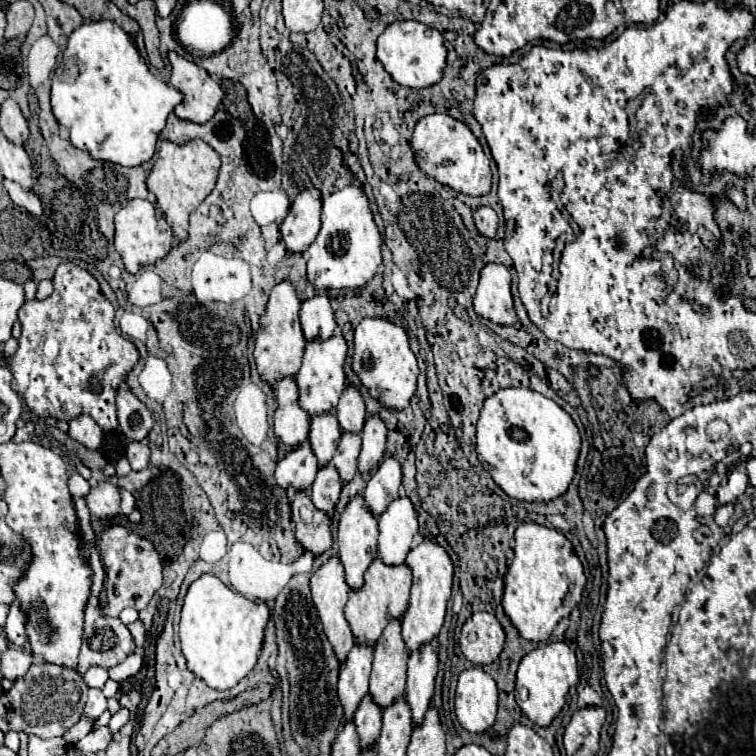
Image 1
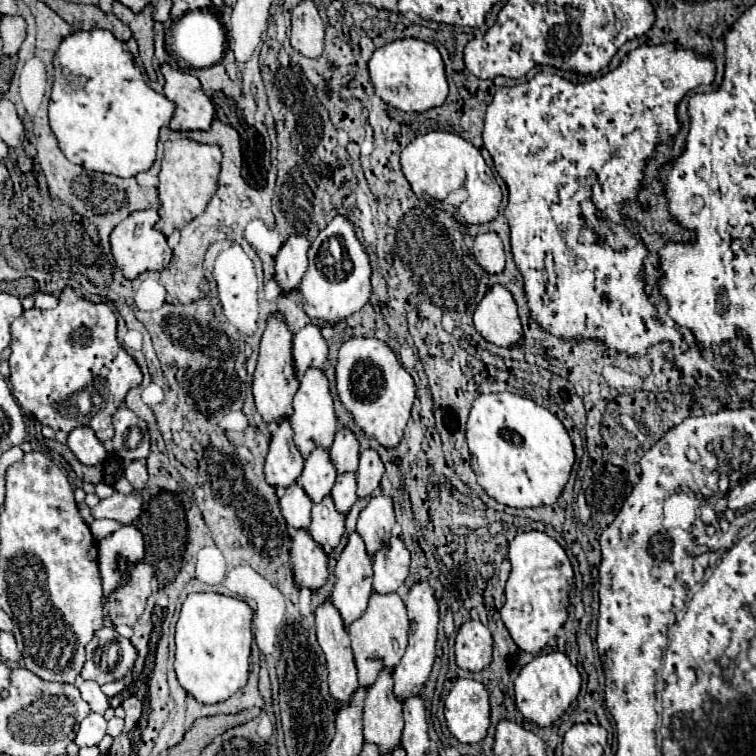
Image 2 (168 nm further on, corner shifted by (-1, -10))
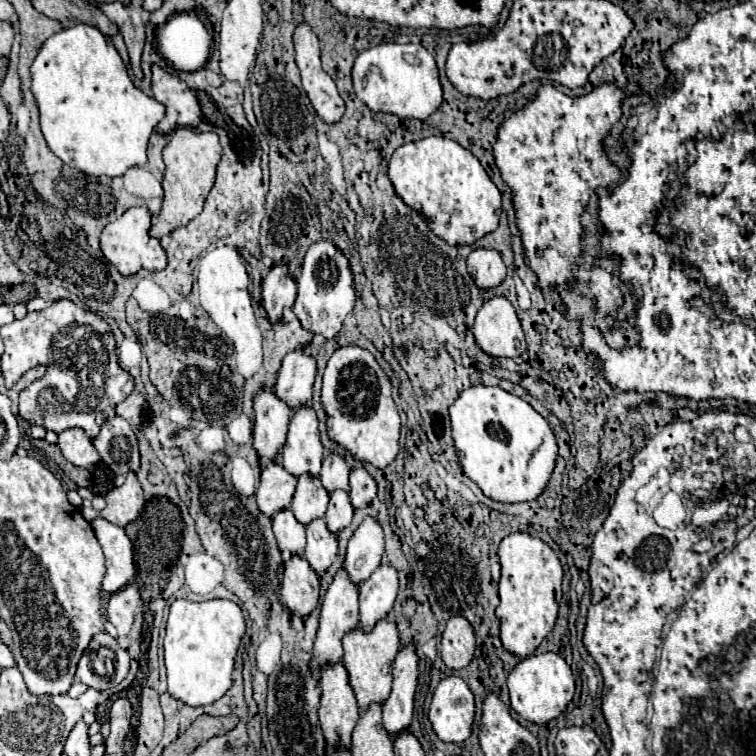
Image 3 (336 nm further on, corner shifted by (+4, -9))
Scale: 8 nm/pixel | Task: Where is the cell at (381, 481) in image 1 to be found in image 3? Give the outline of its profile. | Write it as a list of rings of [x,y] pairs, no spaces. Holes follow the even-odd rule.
[[[366,518],[352,534],[344,558],[344,570],[348,578],[360,586],[382,564],[384,534],[376,518]]]

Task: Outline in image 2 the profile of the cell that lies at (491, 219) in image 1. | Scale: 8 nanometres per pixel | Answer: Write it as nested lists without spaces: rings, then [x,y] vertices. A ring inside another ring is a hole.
[[[479,233],[473,239],[473,255],[487,273],[499,273],[505,267],[503,243],[497,233]]]

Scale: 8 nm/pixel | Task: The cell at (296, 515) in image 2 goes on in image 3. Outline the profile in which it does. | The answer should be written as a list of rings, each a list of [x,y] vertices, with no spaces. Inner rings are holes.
[[[282,510],[280,514],[276,514],[276,518],[272,518],[272,530],[274,530],[276,542],[278,542],[278,550],[284,556],[302,556],[304,554],[304,546],[306,546],[304,526],[300,526],[300,522],[296,522],[296,518],[290,510]]]

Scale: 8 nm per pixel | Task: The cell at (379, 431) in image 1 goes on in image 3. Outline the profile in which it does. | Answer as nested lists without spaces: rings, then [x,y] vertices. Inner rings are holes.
[[[366,468],[350,472],[350,500],[354,508],[366,508],[376,498],[376,482]]]

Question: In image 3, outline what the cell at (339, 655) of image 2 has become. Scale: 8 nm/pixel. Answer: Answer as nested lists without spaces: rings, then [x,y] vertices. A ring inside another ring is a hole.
[[[344,664],[330,666],[320,678],[322,702],[320,702],[320,728],[326,738],[326,750],[350,748],[352,730],[360,718],[352,686]]]

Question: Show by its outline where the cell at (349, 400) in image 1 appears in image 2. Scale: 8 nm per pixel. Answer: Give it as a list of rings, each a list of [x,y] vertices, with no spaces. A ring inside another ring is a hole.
[[[341,427],[335,435],[335,441],[331,445],[331,455],[333,455],[333,465],[337,471],[357,471],[359,463],[359,441],[355,433],[347,427]]]

